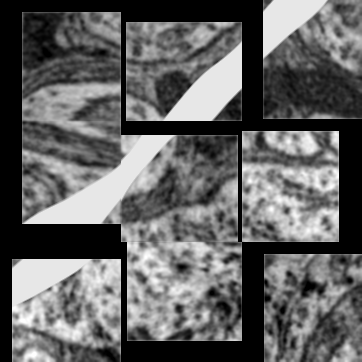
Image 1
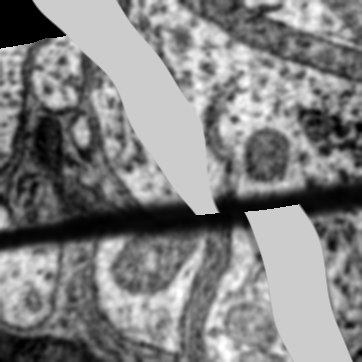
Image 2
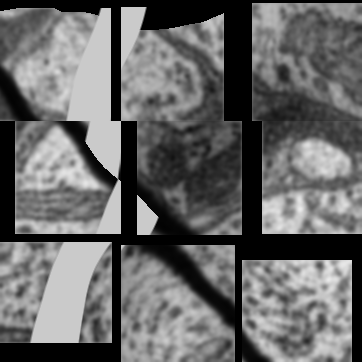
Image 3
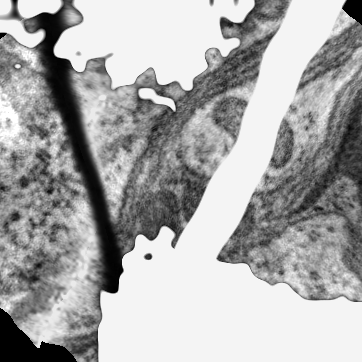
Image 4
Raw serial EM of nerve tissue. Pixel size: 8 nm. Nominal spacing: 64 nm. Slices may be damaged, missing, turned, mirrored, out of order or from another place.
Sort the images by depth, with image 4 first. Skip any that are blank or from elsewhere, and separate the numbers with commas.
4, 3, 1, 2

